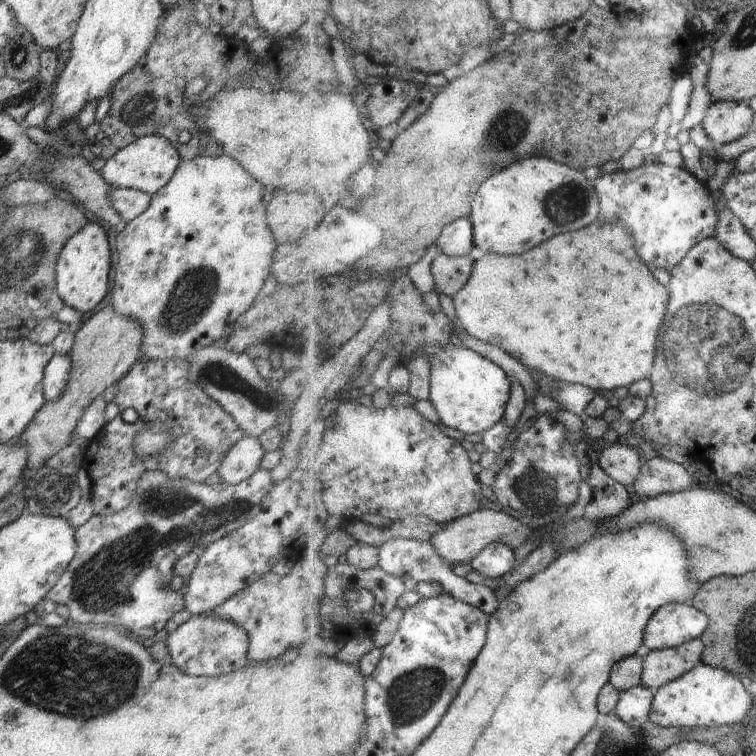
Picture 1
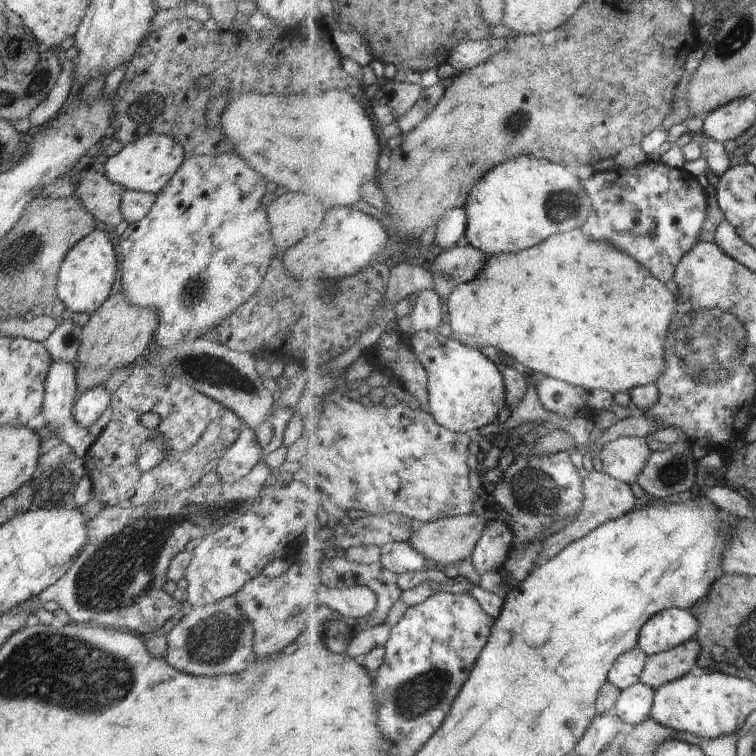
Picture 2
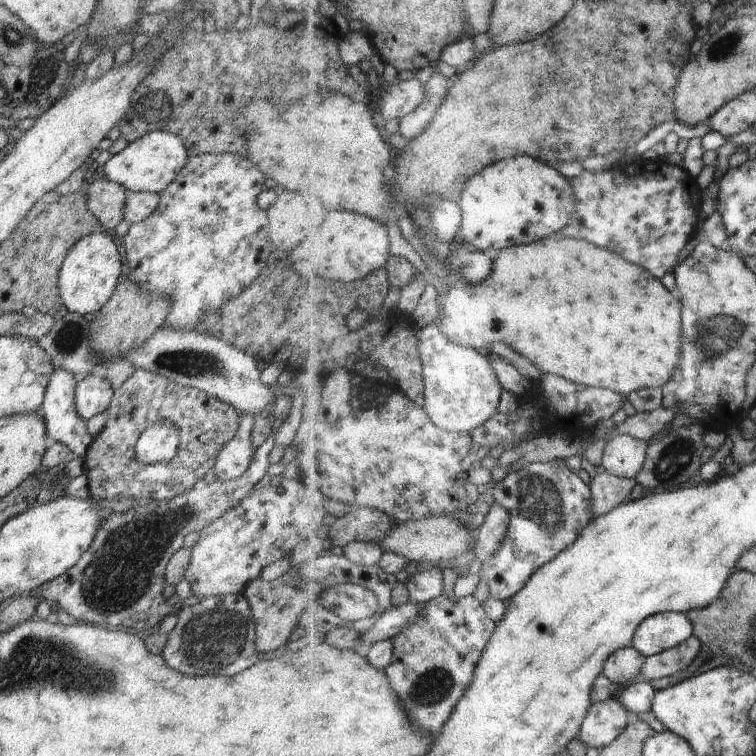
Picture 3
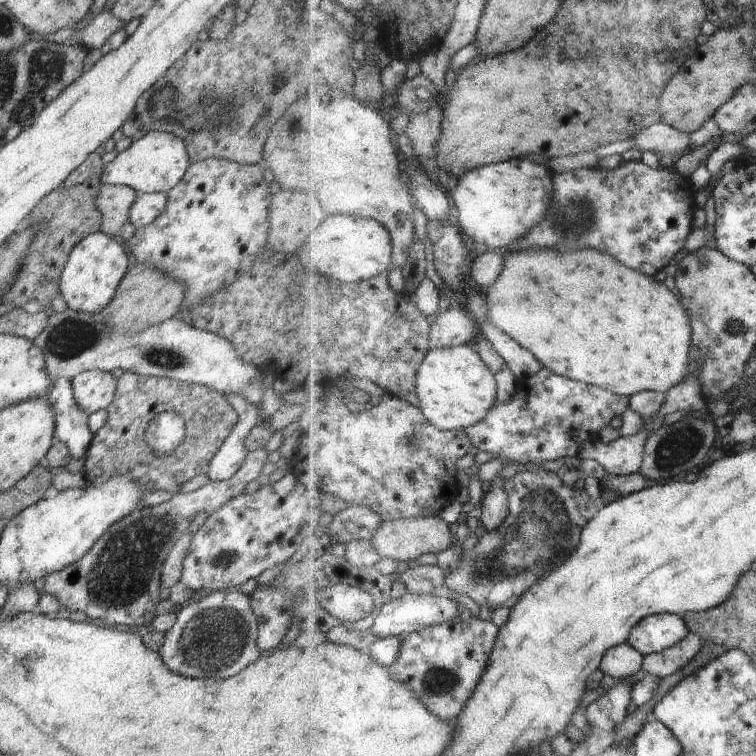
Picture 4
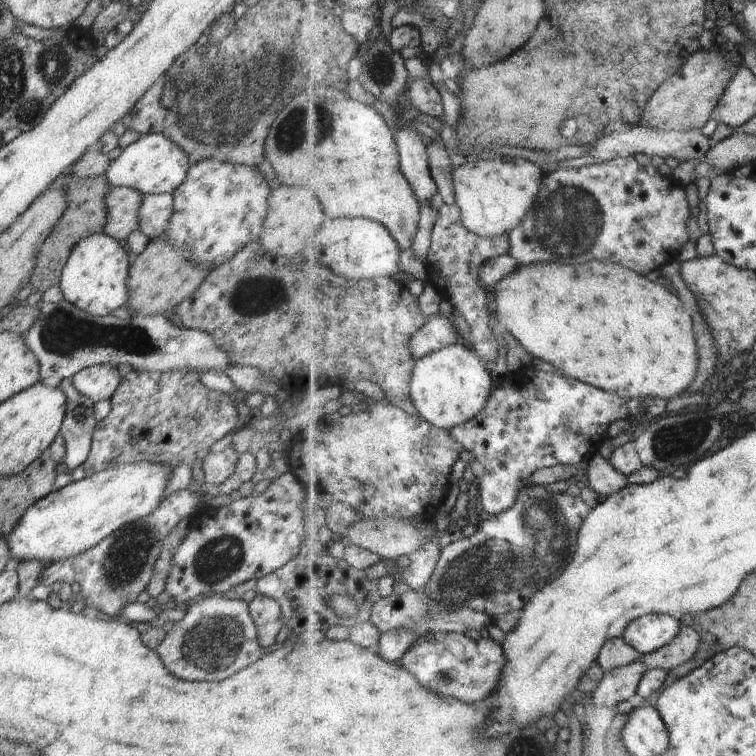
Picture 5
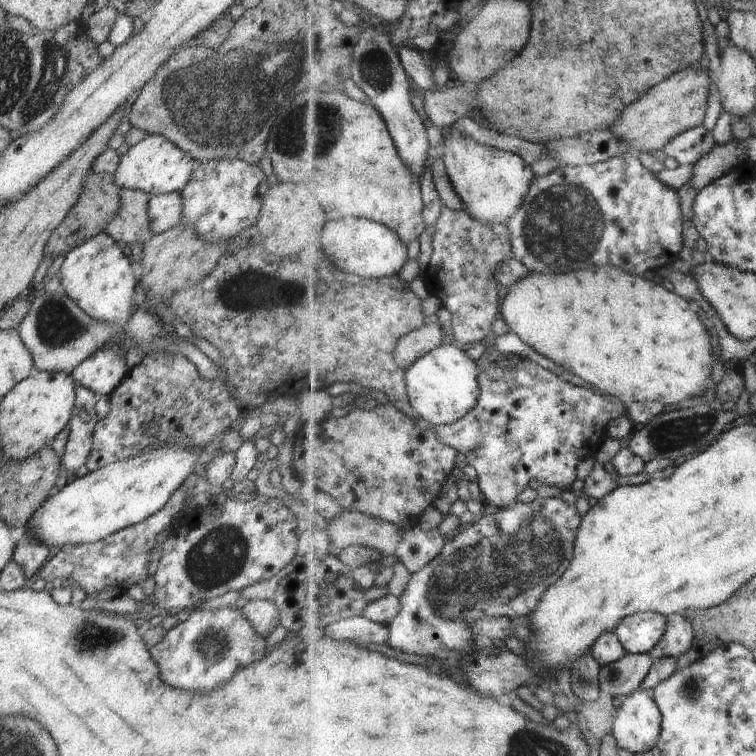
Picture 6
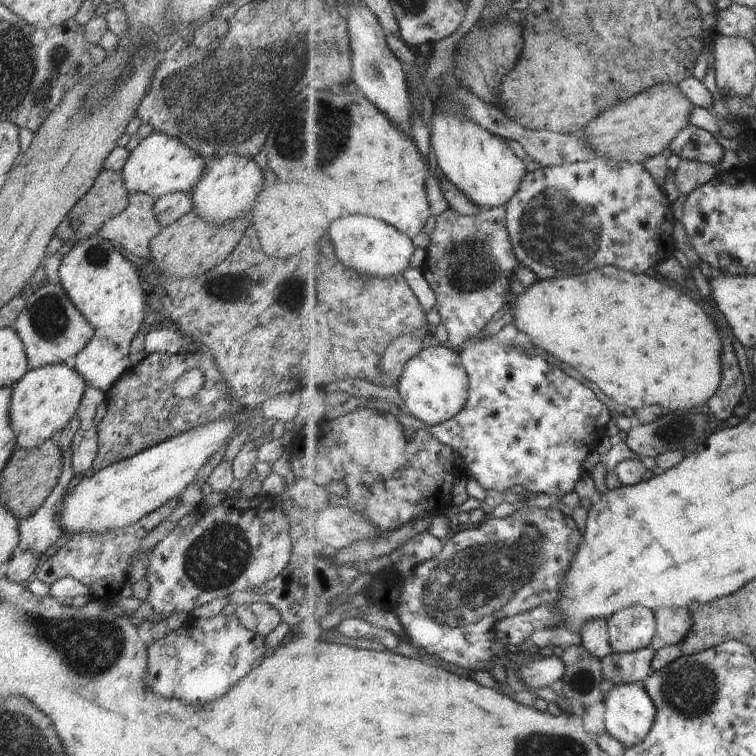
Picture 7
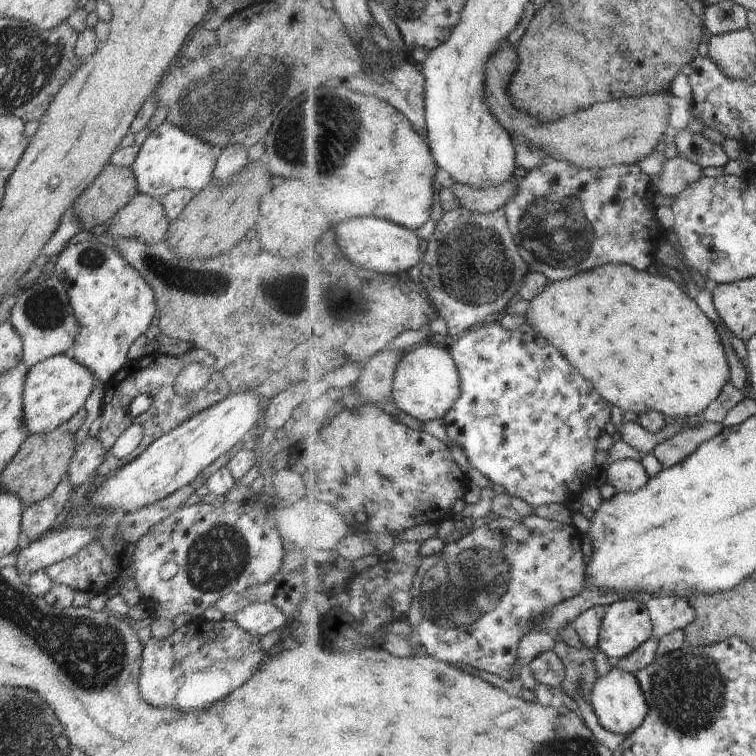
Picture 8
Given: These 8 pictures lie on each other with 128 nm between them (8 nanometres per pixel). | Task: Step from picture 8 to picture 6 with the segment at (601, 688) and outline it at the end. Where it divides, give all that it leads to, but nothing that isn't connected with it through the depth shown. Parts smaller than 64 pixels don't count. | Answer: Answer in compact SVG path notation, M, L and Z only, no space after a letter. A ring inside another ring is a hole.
M642 688L622 702L613 727L618 746L634 754L654 749L663 732L664 717L653 694Z

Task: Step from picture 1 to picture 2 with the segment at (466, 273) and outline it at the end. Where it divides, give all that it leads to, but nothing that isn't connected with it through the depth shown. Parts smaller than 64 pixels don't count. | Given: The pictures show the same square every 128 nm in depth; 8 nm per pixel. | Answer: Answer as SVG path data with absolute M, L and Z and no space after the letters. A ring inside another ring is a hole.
M465 242L448 248L436 258L437 272L451 275L456 286L476 280L487 268L490 256Z

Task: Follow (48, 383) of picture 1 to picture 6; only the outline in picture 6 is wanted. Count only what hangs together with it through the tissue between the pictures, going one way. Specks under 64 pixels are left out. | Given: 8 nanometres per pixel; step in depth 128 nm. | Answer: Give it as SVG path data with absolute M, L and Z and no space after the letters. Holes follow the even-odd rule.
M77 385L76 405L72 410L69 424L69 438L65 447L61 464L68 471L77 471L86 465L93 448L93 433L98 418L95 405L99 396L87 387Z

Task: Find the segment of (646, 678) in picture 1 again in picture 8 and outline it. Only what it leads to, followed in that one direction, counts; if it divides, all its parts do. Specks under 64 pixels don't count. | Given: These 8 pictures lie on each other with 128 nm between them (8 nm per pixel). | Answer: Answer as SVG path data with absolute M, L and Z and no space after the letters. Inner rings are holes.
M654 597L646 602L646 606L650 610L655 636L659 640L691 627L698 619L695 606L686 597Z

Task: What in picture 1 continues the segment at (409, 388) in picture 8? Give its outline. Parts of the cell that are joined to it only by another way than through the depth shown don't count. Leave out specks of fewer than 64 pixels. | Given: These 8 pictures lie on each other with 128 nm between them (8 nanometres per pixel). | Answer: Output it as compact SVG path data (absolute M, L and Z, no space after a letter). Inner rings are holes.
M438 344L438 346L426 346L423 350L426 354L430 354L430 362L432 362L431 402L439 413L440 421L443 424L462 430L466 434L484 434L506 419L513 391L513 380L506 366L500 366L490 358L464 345Z

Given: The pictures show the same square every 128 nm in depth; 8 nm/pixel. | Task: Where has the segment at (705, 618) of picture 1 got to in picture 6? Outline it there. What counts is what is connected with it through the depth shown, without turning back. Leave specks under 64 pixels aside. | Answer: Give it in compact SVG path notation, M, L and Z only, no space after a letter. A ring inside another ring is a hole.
M649 611L624 618L615 632L626 651L650 653L663 640L667 625L665 615Z

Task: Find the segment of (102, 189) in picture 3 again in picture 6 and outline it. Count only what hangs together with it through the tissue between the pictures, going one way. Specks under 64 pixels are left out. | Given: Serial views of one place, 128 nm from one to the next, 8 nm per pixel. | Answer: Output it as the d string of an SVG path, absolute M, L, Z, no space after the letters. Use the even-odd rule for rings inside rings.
M122 189L120 209L104 230L117 244L146 244L153 236L148 206L150 197L139 189Z

